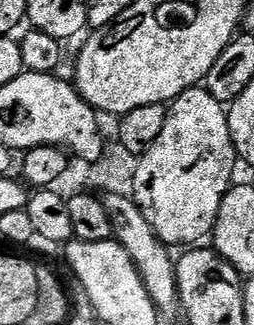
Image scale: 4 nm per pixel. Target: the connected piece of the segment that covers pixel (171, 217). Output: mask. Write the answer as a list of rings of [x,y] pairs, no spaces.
[[[197,87],[187,89],[182,95],[168,105],[166,127],[162,127],[162,135],[154,139],[154,143],[139,158],[131,174],[131,198],[136,206],[146,215],[150,227],[169,247],[184,245],[192,247],[209,236],[218,219],[218,207],[222,207],[222,199],[228,194],[234,184],[232,172],[238,166],[236,148],[230,135],[228,114],[225,106],[214,95],[208,93],[207,88]]]

